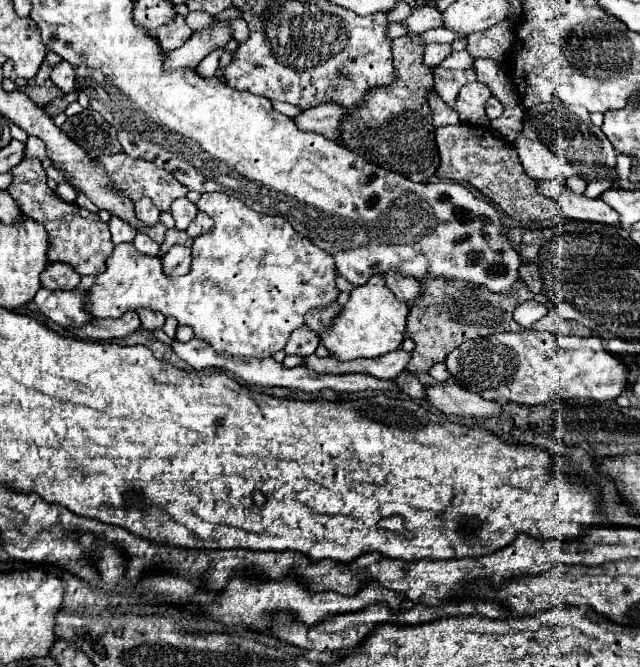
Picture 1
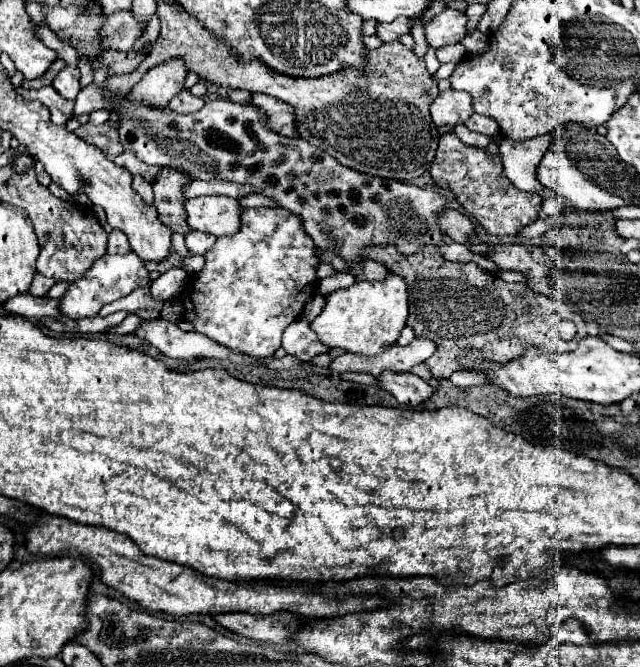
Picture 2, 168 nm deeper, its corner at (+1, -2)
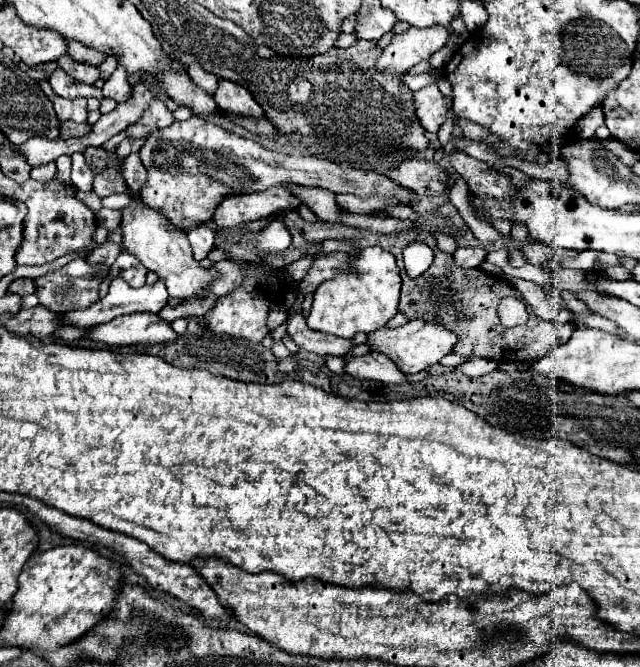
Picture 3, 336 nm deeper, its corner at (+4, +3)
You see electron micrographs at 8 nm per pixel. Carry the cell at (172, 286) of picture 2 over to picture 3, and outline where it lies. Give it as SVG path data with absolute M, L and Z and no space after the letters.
M113 279L109 293L93 303L87 309L69 311L63 315L65 323L71 323L75 327L95 327L99 323L107 323L115 317L129 315L129 313L141 313L151 311L159 313L163 305L167 305L169 293L167 287L163 287L163 279L155 281L153 285L145 285L139 289L127 287L123 279Z

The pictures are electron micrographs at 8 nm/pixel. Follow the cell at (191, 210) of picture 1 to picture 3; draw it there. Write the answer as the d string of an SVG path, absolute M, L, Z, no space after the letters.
M271 187L271 191L257 191L251 195L229 195L219 201L215 209L213 223L219 229L231 229L237 225L245 225L257 219L265 219L277 209L295 211L301 205L297 197L293 197L285 187Z

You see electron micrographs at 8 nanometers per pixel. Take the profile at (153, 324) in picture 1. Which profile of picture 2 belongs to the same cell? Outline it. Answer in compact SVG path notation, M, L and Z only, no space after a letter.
M138 288L138 290L130 292L128 296L124 296L122 300L116 300L116 302L106 304L106 308L102 308L98 314L100 314L100 316L108 316L108 314L112 314L112 312L116 312L116 310L136 312L136 310L142 310L142 308L160 310L158 302L150 296L150 290L148 290L148 288Z

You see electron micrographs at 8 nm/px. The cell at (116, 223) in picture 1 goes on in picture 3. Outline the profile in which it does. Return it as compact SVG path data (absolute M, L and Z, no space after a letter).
M107 241L103 245L97 245L97 249L87 255L87 261L89 263L105 263L105 265L113 265L115 259L119 257L121 253L121 245L119 243L113 243L113 241Z

